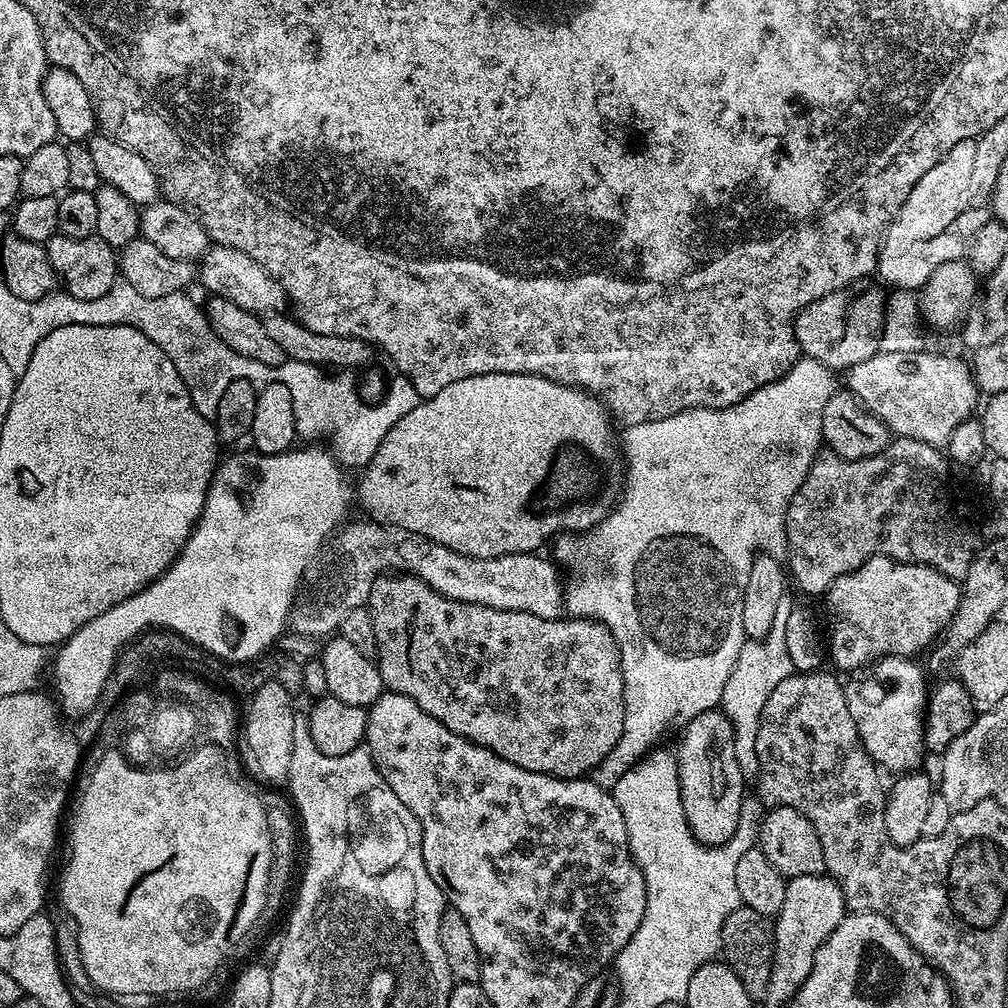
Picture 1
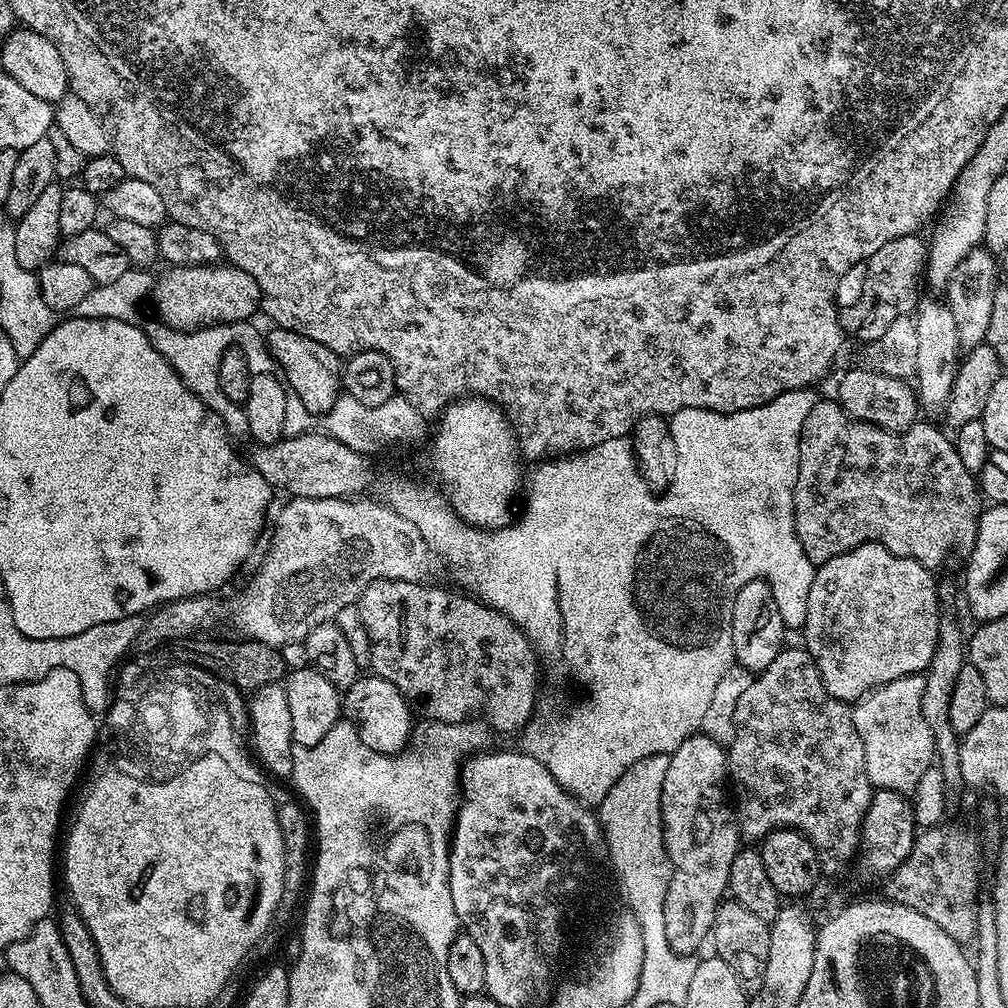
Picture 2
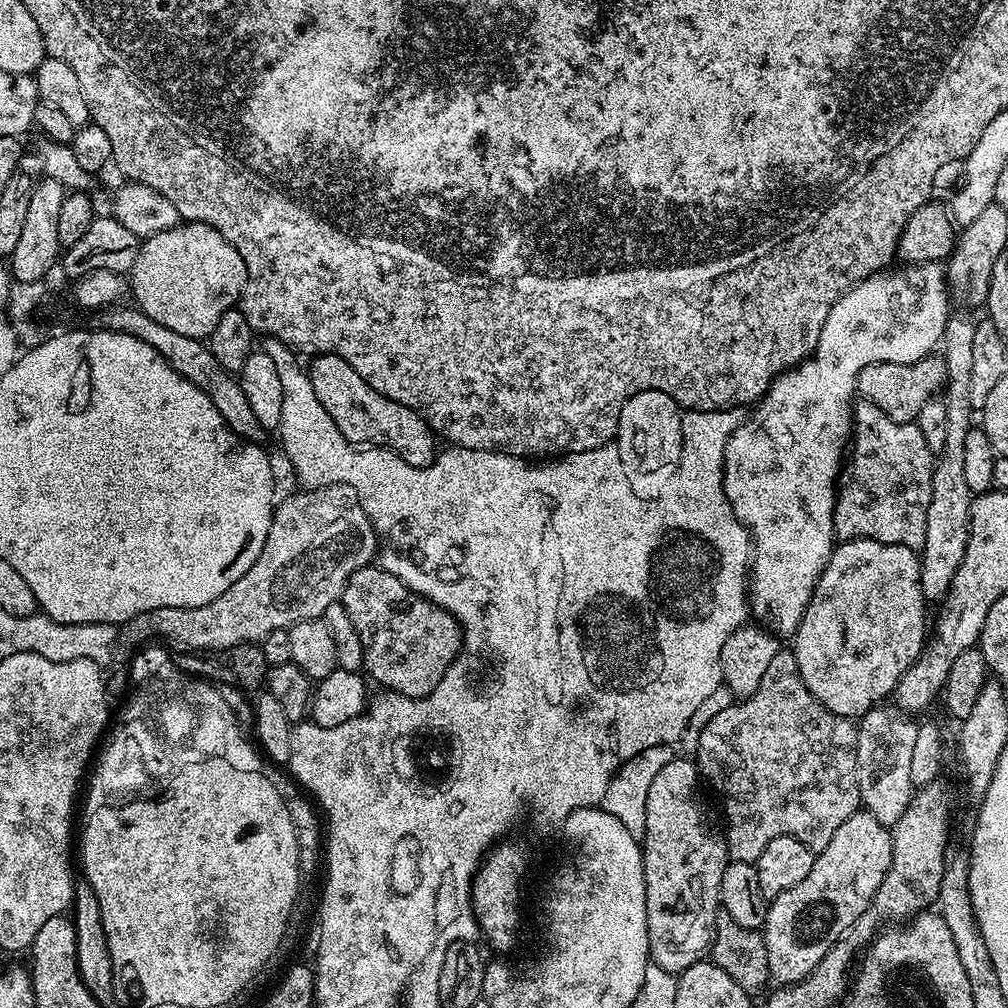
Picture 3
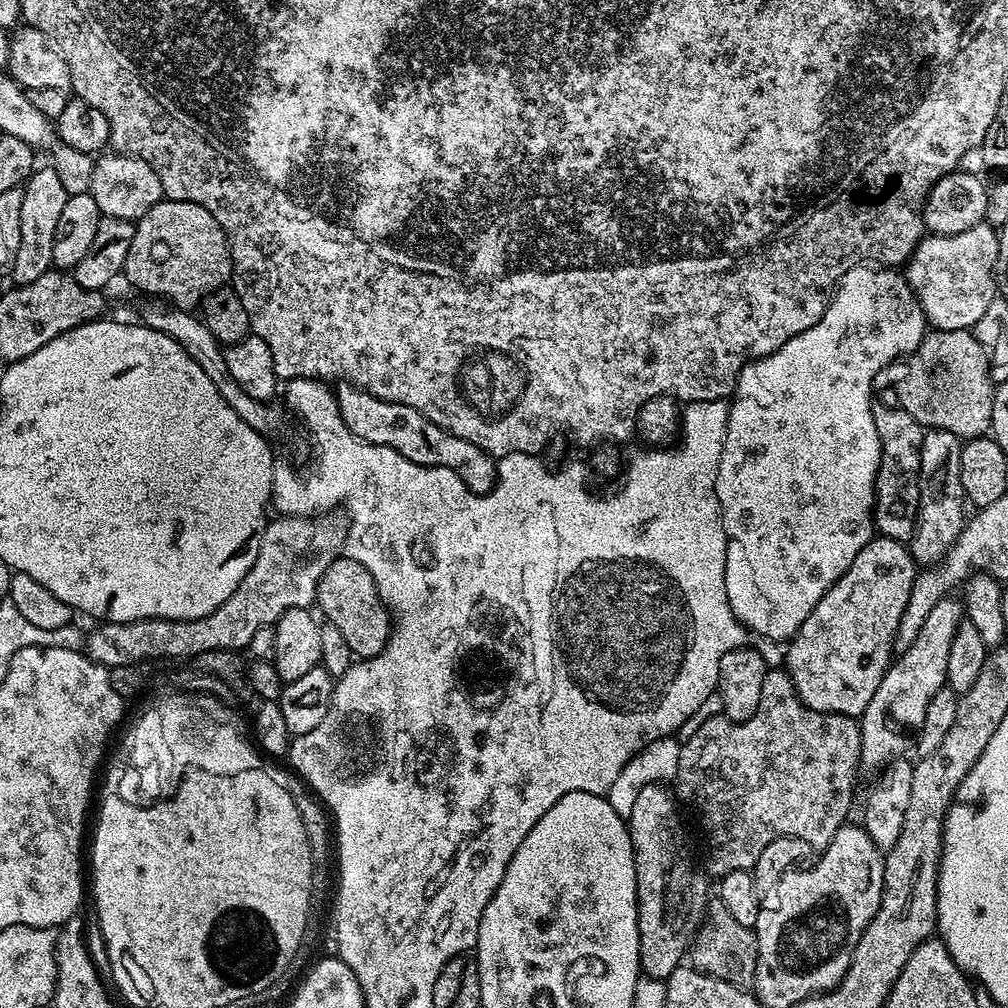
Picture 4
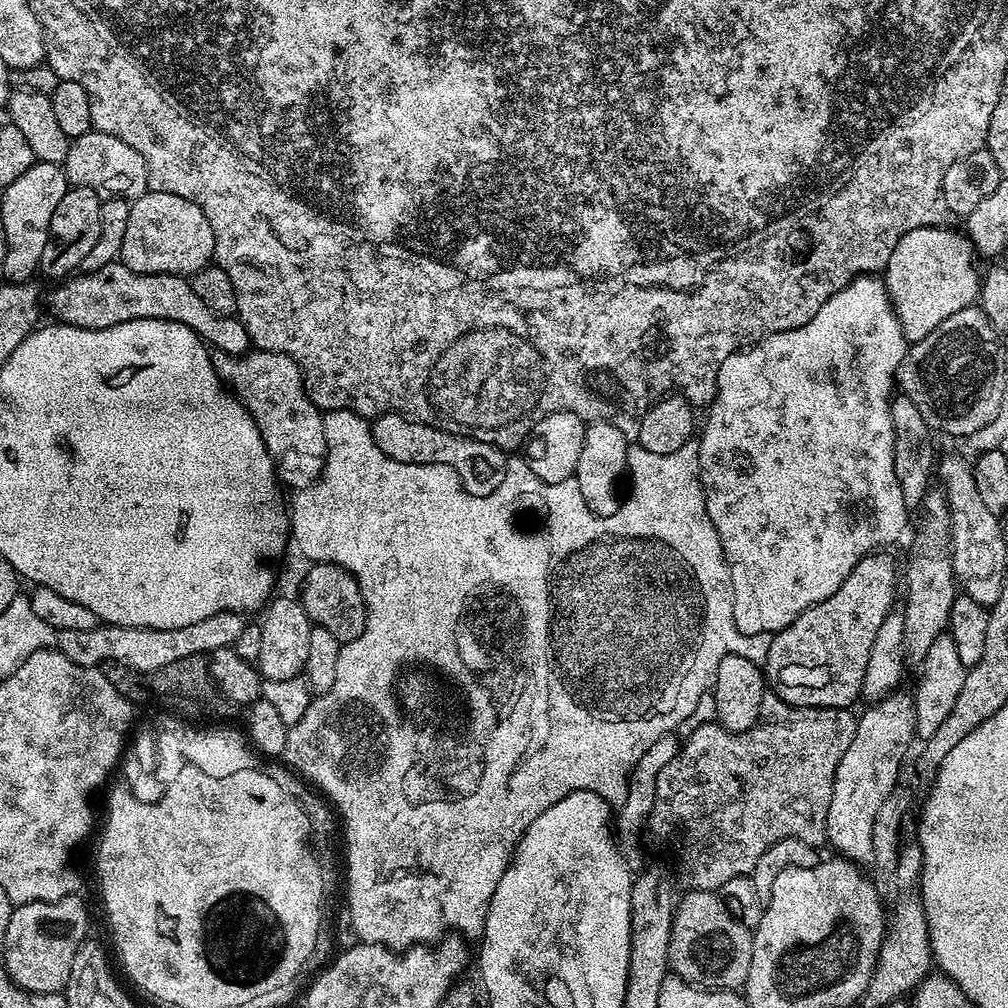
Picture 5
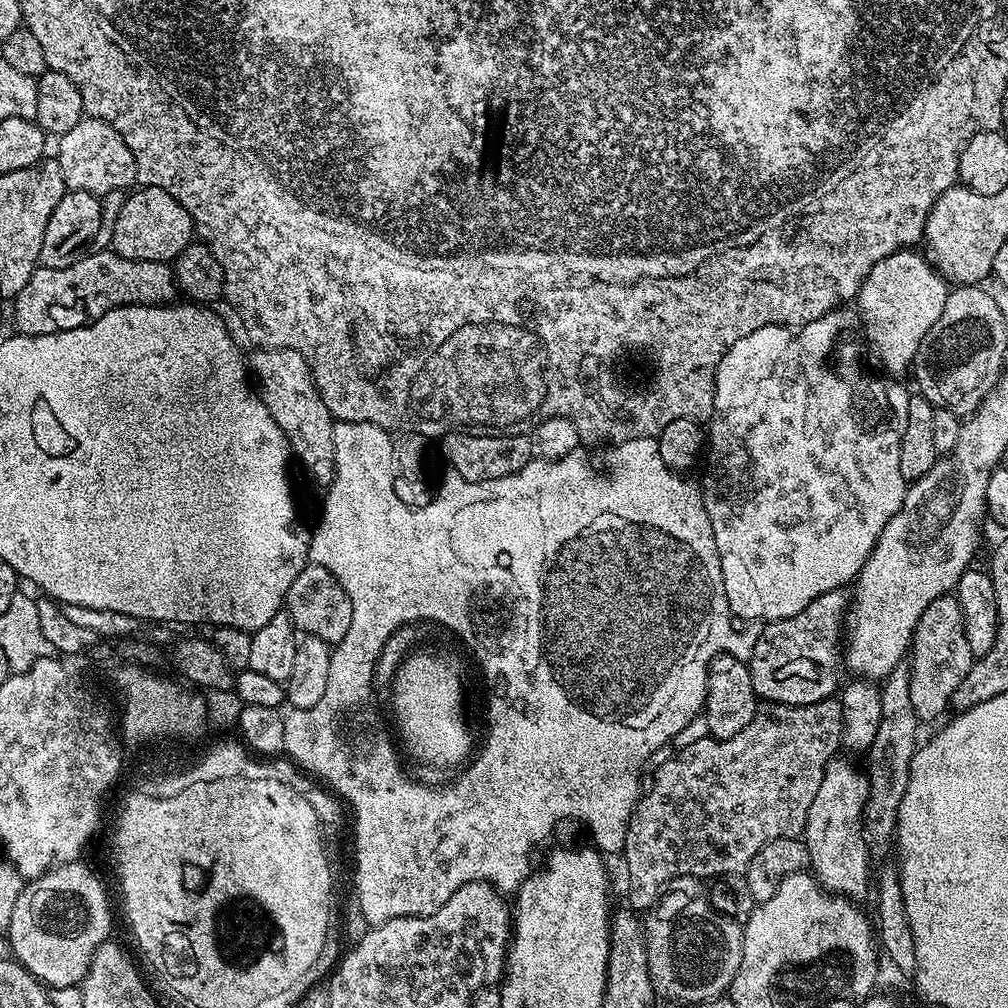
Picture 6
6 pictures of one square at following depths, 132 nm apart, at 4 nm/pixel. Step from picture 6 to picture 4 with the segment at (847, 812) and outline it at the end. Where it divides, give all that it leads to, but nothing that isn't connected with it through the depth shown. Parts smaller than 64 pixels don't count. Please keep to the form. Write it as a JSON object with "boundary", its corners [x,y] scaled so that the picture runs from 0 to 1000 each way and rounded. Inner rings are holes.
{"boundary":[[[944,594],[931,596],[923,609],[919,609],[919,617],[915,617],[911,633],[882,659],[871,685],[867,685],[867,692],[863,692],[863,700],[859,700],[856,710],[852,711],[853,756],[858,763],[880,760],[894,753],[900,742],[906,741],[914,720],[919,716],[919,700],[923,700],[923,692],[938,682],[942,637],[946,637],[946,629],[953,615],[957,614],[955,598]]]}

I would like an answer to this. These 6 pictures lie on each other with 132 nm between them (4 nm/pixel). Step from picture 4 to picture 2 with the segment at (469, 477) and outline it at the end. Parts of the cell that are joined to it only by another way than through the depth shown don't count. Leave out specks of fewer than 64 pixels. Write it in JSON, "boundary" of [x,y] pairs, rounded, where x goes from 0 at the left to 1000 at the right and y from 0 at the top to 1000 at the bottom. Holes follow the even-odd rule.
{"boundary":[[[277,323],[267,326],[267,329],[264,329],[266,349],[276,362],[289,392],[298,396],[298,401],[304,408],[324,411],[339,391],[337,352],[327,347],[327,343],[319,343],[319,339],[304,335],[304,331],[296,331],[292,327],[284,327]]]}

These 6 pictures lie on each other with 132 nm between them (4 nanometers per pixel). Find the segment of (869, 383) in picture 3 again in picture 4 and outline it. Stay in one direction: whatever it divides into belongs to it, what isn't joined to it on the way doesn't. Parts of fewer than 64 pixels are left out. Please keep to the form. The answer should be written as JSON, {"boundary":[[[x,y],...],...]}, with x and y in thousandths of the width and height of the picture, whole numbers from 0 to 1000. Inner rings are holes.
{"boundary":[[[961,326],[925,327],[908,347],[899,355],[881,362],[869,373],[869,381],[878,381],[889,392],[888,400],[917,422],[918,426],[934,425],[953,435],[975,433],[984,424],[984,408],[989,382],[984,375],[984,362],[980,347],[973,343],[970,335]]]}

